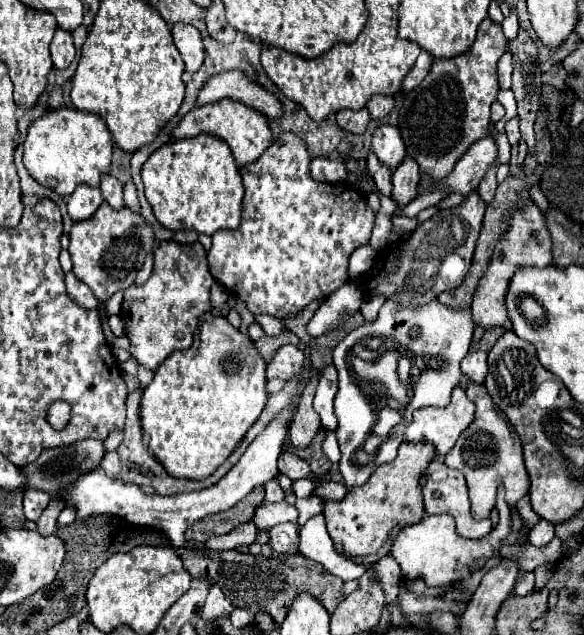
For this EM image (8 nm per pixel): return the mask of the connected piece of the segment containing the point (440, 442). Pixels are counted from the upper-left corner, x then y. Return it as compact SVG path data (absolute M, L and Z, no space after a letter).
M462 387L452 391L452 403L448 407L424 407L414 413L412 423L404 431L404 441L408 443L430 443L434 453L444 457L460 433L474 421L474 403L466 397Z

